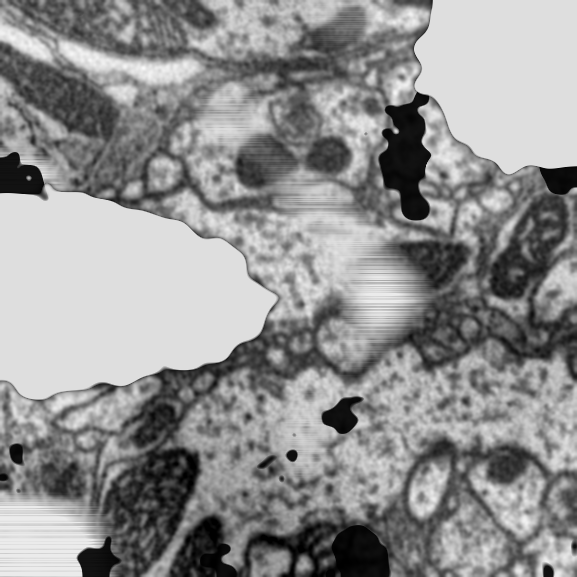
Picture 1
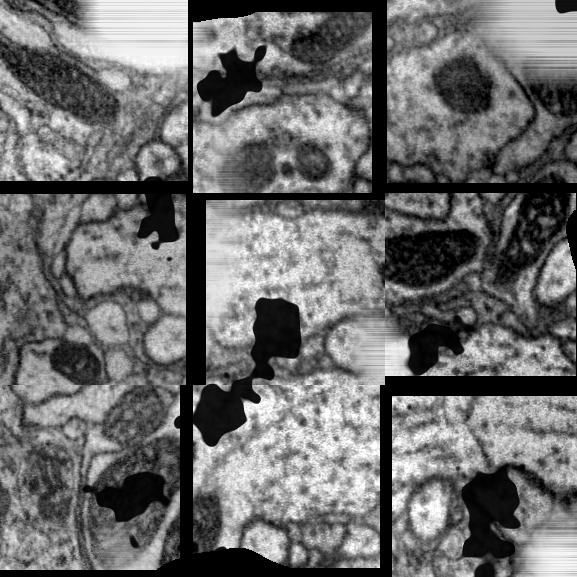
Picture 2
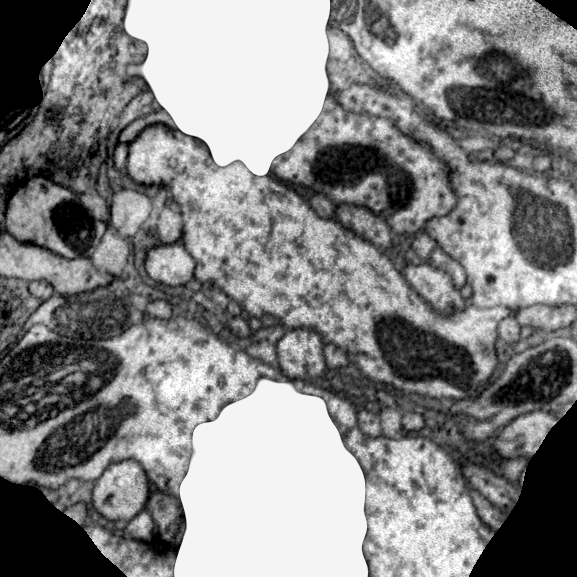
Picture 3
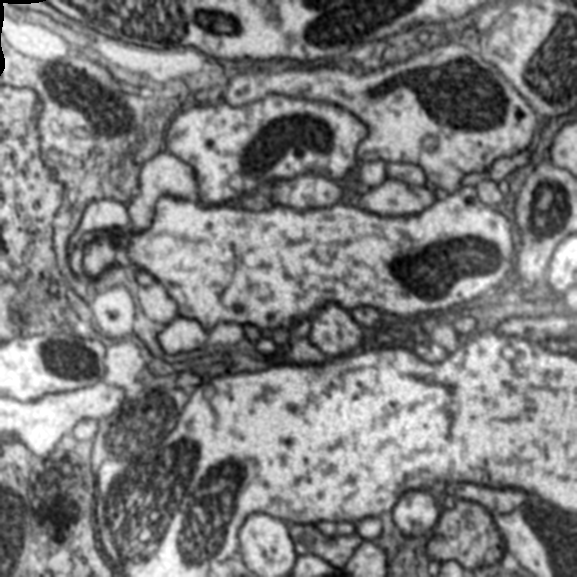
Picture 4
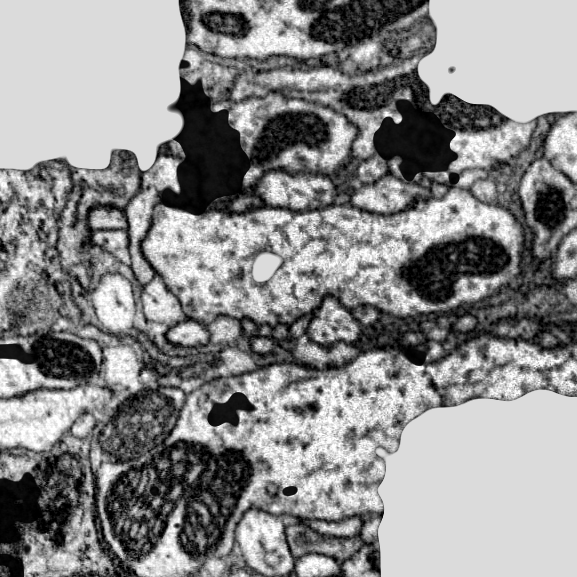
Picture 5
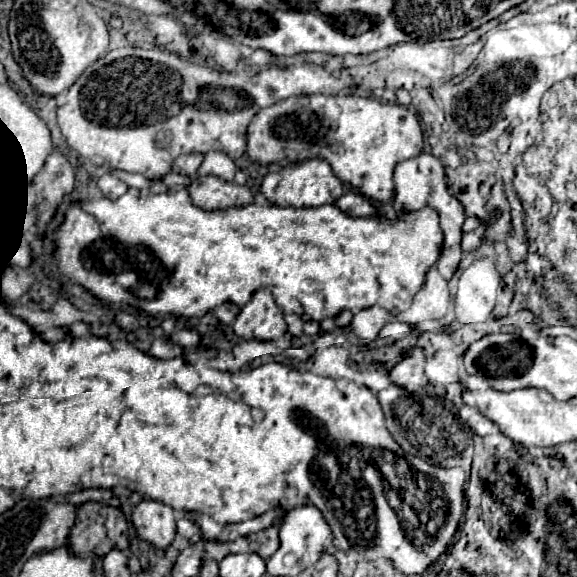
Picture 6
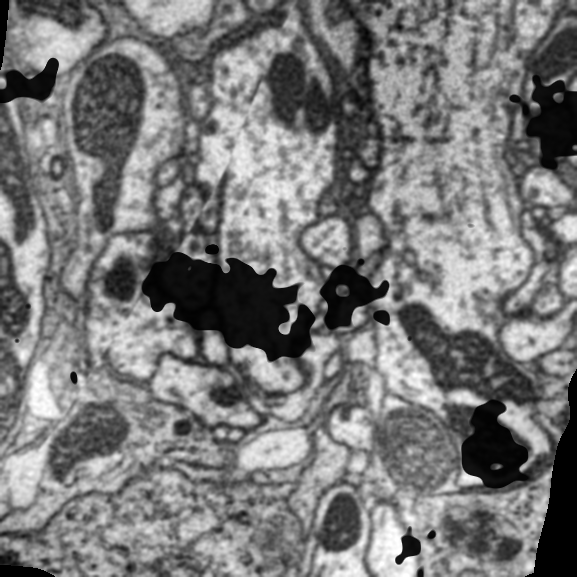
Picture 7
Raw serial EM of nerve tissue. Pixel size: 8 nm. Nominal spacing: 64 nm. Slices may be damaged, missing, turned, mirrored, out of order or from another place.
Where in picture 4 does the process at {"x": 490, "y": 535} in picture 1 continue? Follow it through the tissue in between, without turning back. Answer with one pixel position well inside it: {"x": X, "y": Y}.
{"x": 469, "y": 534}

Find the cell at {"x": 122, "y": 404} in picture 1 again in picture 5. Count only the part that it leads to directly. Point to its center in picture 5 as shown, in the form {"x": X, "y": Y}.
{"x": 37, "y": 422}

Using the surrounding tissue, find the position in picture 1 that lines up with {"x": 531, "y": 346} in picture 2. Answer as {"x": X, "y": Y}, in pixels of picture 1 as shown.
{"x": 533, "y": 355}

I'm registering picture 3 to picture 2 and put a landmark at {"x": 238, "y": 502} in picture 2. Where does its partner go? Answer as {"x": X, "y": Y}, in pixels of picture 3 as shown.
{"x": 123, "y": 445}

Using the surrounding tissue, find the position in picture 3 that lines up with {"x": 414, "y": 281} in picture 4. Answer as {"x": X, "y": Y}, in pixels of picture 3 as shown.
{"x": 395, "y": 355}

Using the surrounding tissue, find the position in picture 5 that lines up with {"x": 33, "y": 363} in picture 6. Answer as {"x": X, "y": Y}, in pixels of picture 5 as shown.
{"x": 558, "y": 364}

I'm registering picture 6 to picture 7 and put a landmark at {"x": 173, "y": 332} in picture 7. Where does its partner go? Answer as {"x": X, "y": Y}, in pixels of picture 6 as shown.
{"x": 369, "y": 171}

